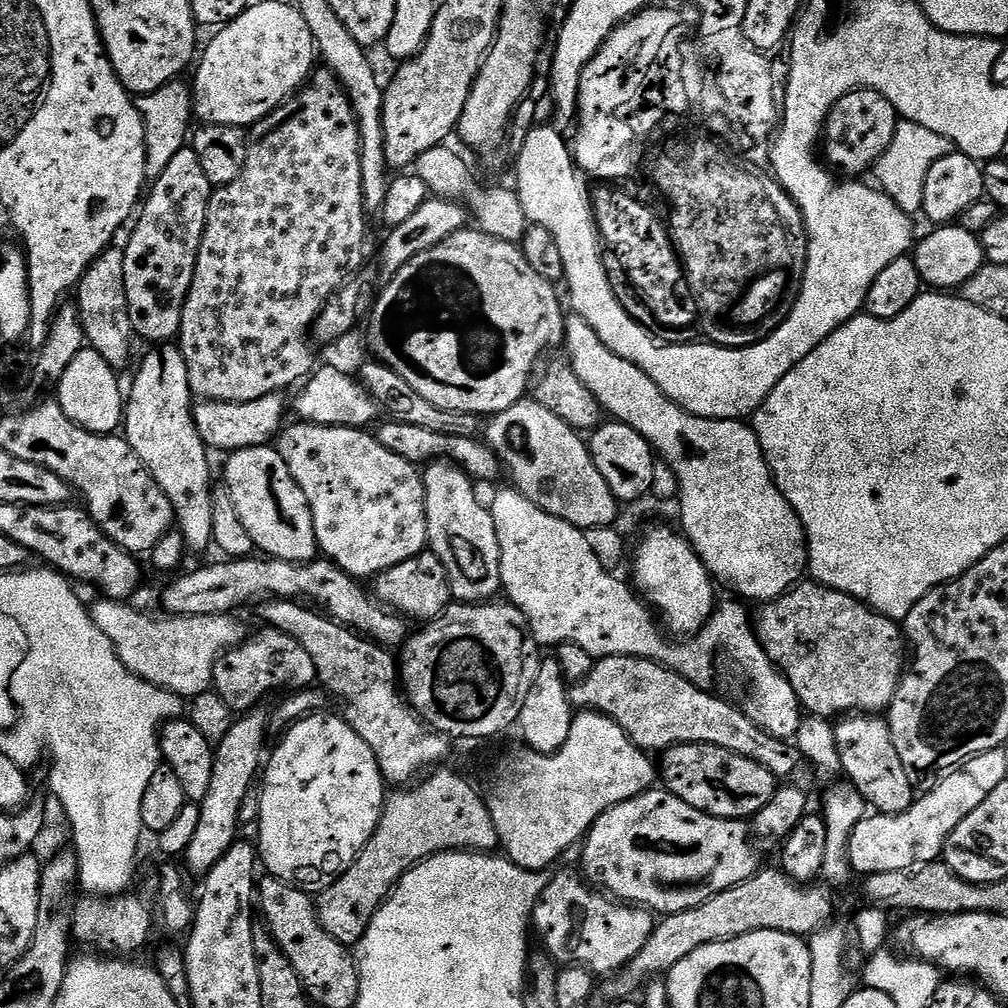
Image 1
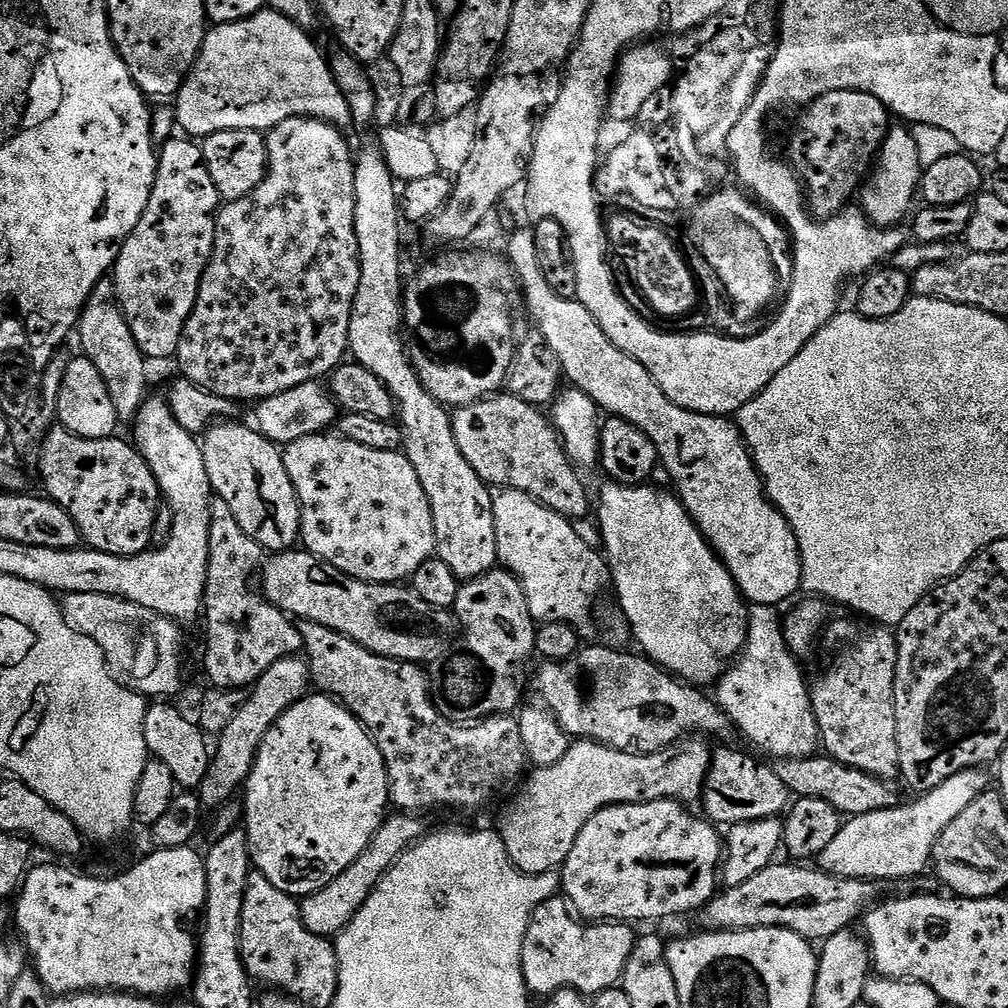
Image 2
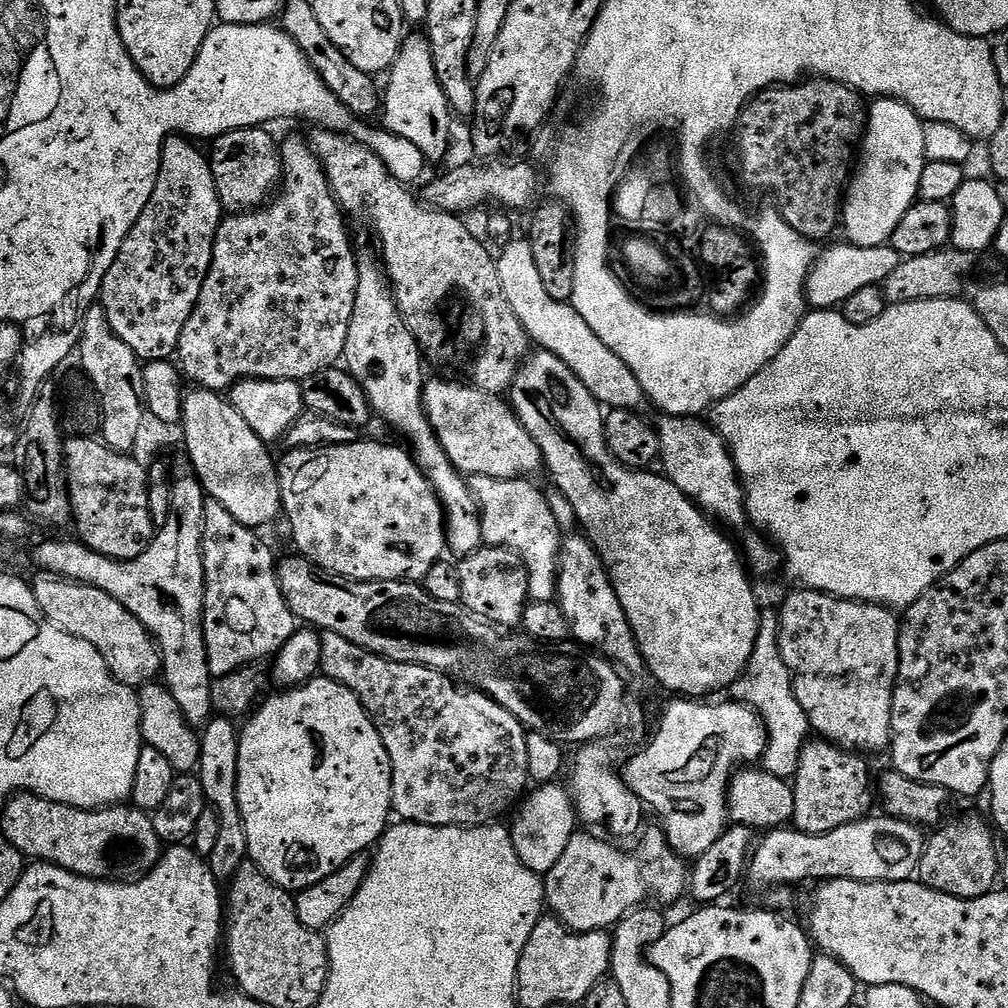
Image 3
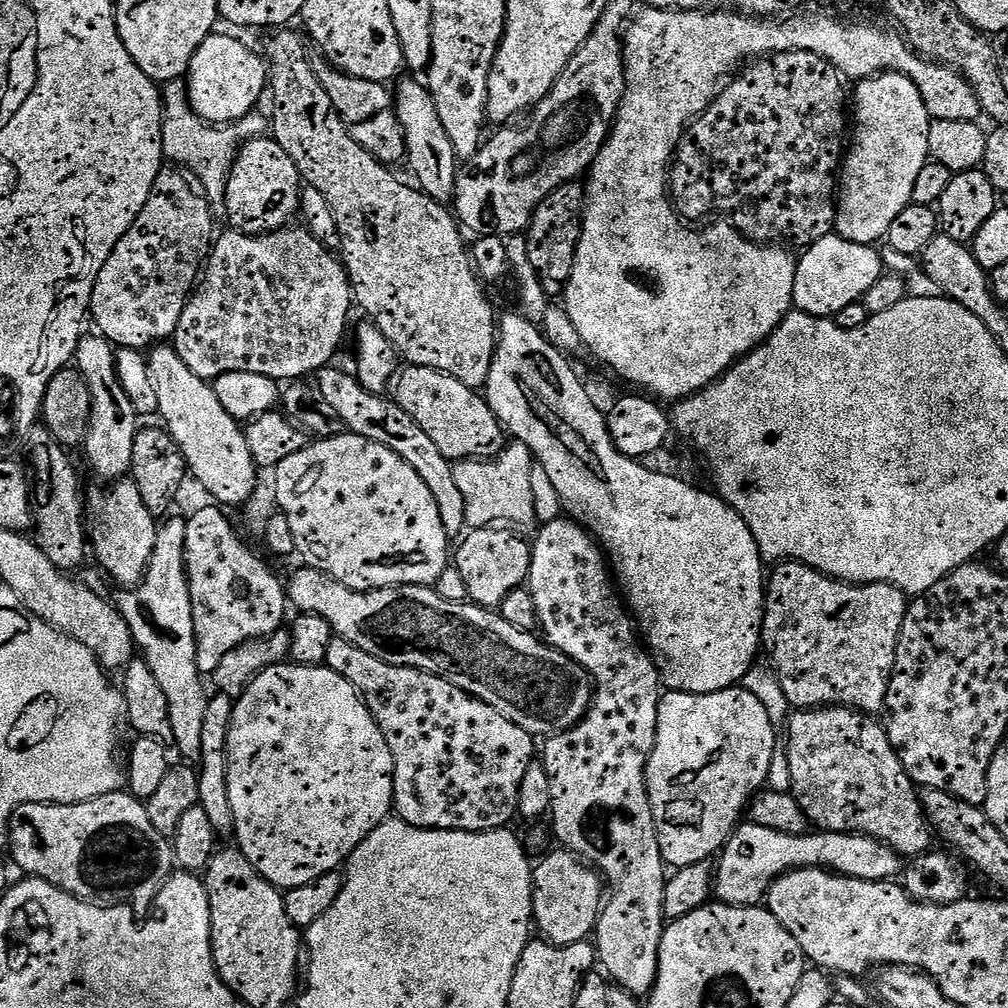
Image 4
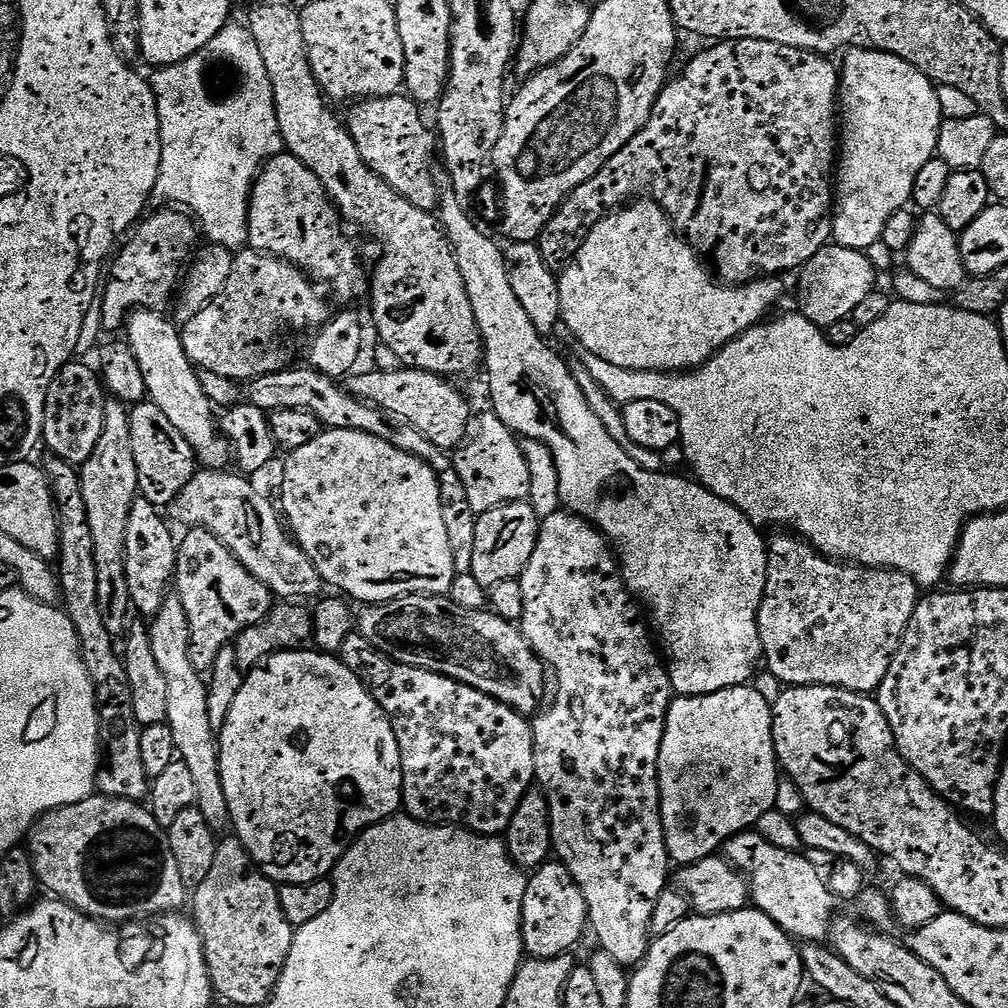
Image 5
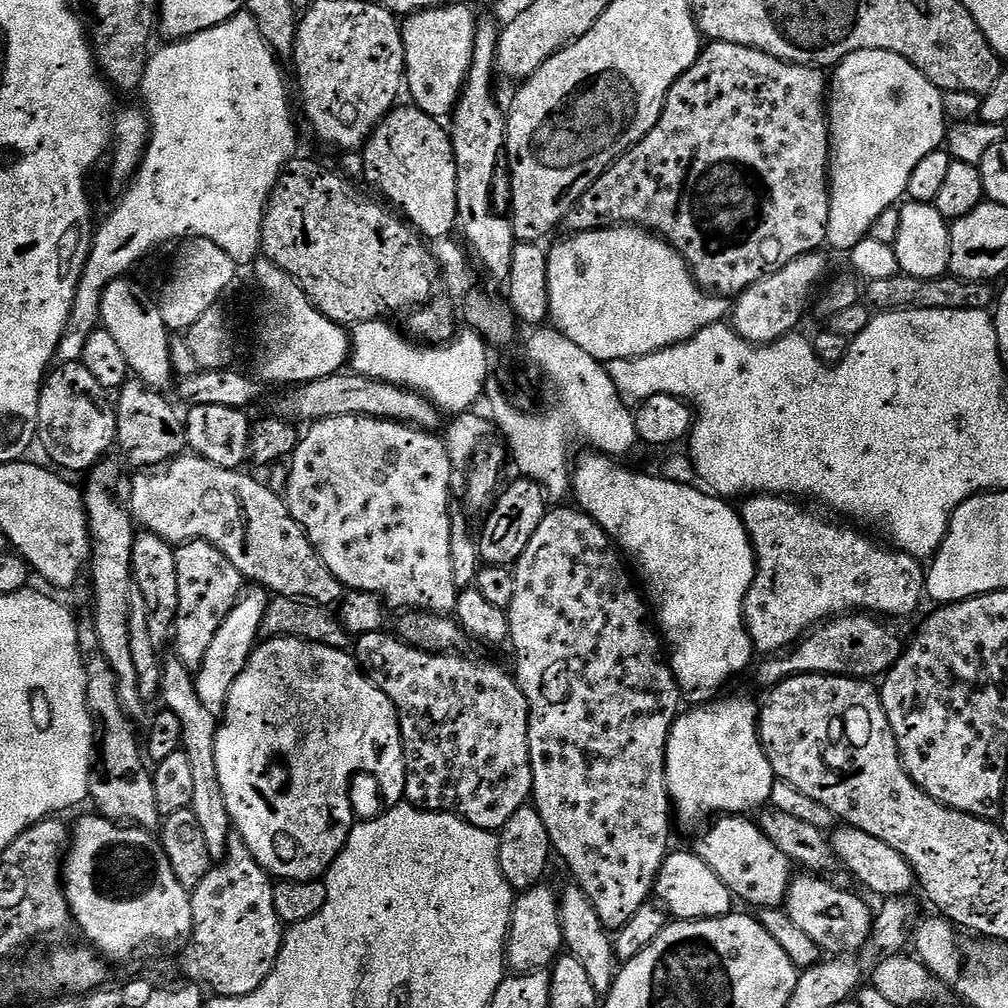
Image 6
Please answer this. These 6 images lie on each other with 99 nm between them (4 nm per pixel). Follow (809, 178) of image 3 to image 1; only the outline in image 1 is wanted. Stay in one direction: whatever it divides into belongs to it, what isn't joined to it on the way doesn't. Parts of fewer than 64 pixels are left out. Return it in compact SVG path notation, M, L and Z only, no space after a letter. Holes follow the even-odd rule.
M872 86L855 88L831 105L822 135L823 159L841 177L863 177L863 172L872 170L891 145L897 123L895 107L890 106L889 100L882 98L879 90Z

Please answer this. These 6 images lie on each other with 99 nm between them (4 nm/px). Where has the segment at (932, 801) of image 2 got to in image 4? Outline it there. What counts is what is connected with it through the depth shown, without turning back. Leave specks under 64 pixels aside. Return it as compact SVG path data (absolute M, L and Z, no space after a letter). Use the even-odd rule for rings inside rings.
M751 822L741 823L729 836L727 844L719 853L719 860L720 865L715 865L714 868L714 896L719 903L729 904L735 908L754 908L763 905L768 891L779 876L804 868L827 870L833 874L850 876L853 880L892 880L899 877L902 872L900 853L888 847L883 840L875 840L869 836L857 836L851 832L826 832L823 830L795 836L789 832L770 830L766 826L758 826Z

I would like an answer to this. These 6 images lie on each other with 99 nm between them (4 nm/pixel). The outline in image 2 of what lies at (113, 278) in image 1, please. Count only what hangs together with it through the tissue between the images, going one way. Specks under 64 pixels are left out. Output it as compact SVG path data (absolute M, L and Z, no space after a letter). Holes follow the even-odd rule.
M105 278L94 286L90 298L83 301L78 325L78 337L84 347L83 355L98 368L98 373L110 392L110 399L117 410L120 422L135 421L138 410L144 405L149 395L148 368L142 350L138 348L130 332L123 310L116 298L116 288L111 279Z

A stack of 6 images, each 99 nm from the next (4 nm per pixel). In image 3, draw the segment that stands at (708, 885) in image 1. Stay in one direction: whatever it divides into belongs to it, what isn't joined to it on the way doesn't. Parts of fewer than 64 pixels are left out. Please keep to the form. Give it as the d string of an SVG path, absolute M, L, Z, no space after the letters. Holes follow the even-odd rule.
M656 826L646 832L639 837L637 852L623 852L591 831L576 830L562 858L542 876L547 911L574 932L599 932L619 924L629 912L641 907L647 896L657 900L652 901L657 905L672 904L686 896L690 868L685 857L669 846L663 827Z

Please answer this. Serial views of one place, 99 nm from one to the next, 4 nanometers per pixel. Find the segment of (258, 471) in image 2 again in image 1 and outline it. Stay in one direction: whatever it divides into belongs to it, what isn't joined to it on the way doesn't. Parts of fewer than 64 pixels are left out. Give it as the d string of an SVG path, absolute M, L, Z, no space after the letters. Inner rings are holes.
M272 446L247 448L231 453L227 460L222 484L228 489L234 510L238 510L238 518L242 518L242 526L246 526L253 545L274 560L307 564L317 559L312 507L298 482L294 482L279 451Z

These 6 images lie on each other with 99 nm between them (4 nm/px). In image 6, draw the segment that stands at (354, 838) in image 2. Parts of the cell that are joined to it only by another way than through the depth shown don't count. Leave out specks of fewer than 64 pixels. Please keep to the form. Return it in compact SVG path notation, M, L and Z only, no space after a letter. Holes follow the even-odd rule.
M292 636L268 638L257 643L242 674L238 674L234 686L230 686L230 698L226 702L222 719L216 729L214 762L218 766L218 786L222 786L222 798L226 802L226 810L232 820L233 829L243 838L250 854L264 867L269 877L279 878L281 881L320 880L327 873L328 867L336 861L350 838L352 825L358 820L358 816L352 813L352 800L348 797L348 783L351 782L355 772L369 772L376 779L385 805L395 806L401 803L406 790L404 740L400 737L400 722L390 698L386 698L380 687L364 675L360 665L345 649L331 648L309 640L295 640Z

